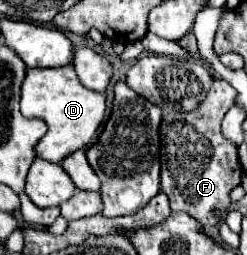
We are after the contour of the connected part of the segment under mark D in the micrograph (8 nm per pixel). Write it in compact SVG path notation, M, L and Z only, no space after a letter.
M74 66L62 68L32 68L22 86L22 114L42 118L48 124L48 134L38 142L36 154L48 162L60 164L66 156L96 142L100 124L106 112L106 94L80 86Z

